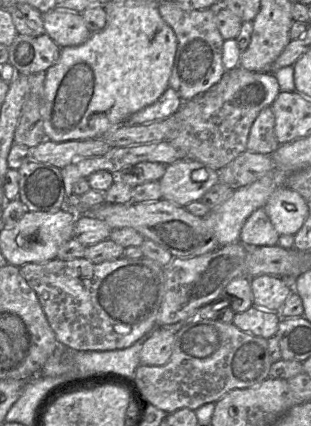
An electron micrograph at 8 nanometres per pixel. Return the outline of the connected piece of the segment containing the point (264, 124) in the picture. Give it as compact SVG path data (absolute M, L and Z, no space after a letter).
M271 107L262 109L253 122L247 141L249 152L271 155L279 146L274 134L274 114Z

